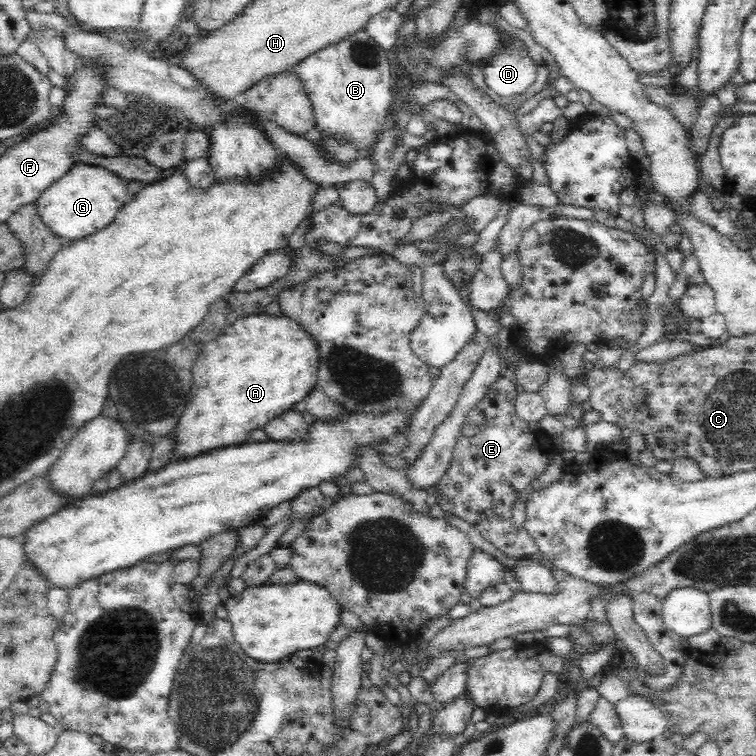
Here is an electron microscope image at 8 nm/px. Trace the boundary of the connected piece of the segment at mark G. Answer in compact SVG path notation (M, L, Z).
M73 164L66 174L38 195L33 205L47 230L67 243L106 228L120 208L130 202L126 188L125 181L105 168Z

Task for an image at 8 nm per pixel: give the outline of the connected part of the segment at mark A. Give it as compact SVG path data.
M266 313L252 314L238 318L232 325L225 327L223 334L218 335L214 340L208 341L203 345L201 354L198 356L198 361L194 364L192 369L192 388L190 390L191 398L188 401L186 410L184 410L184 414L182 414L182 418L180 418L178 427L174 428L175 432L172 434L173 438L178 439L178 448L176 448L176 456L174 456L175 460L190 457L191 455L200 455L212 449L249 442L248 434L252 430L263 429L269 420L272 420L283 412L290 411L296 402L300 402L300 400L306 398L314 388L318 387L320 364L320 347L318 347L318 342L296 319L289 318L288 315L270 316L270 314Z

